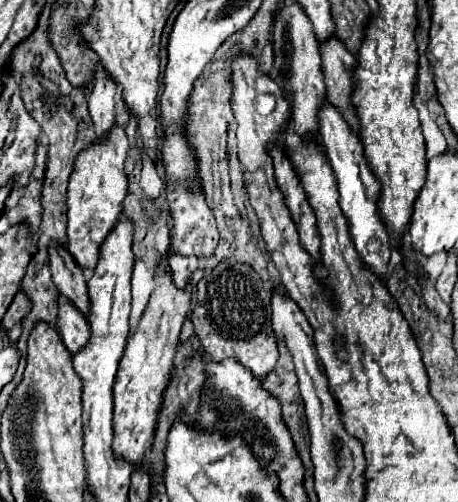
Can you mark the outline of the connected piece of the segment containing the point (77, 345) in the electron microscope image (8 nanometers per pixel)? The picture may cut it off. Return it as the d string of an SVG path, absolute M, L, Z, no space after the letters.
M59 296L57 328L59 328L59 334L61 334L63 344L67 346L67 350L71 354L77 354L83 346L87 346L87 342L89 342L89 322L63 296Z

